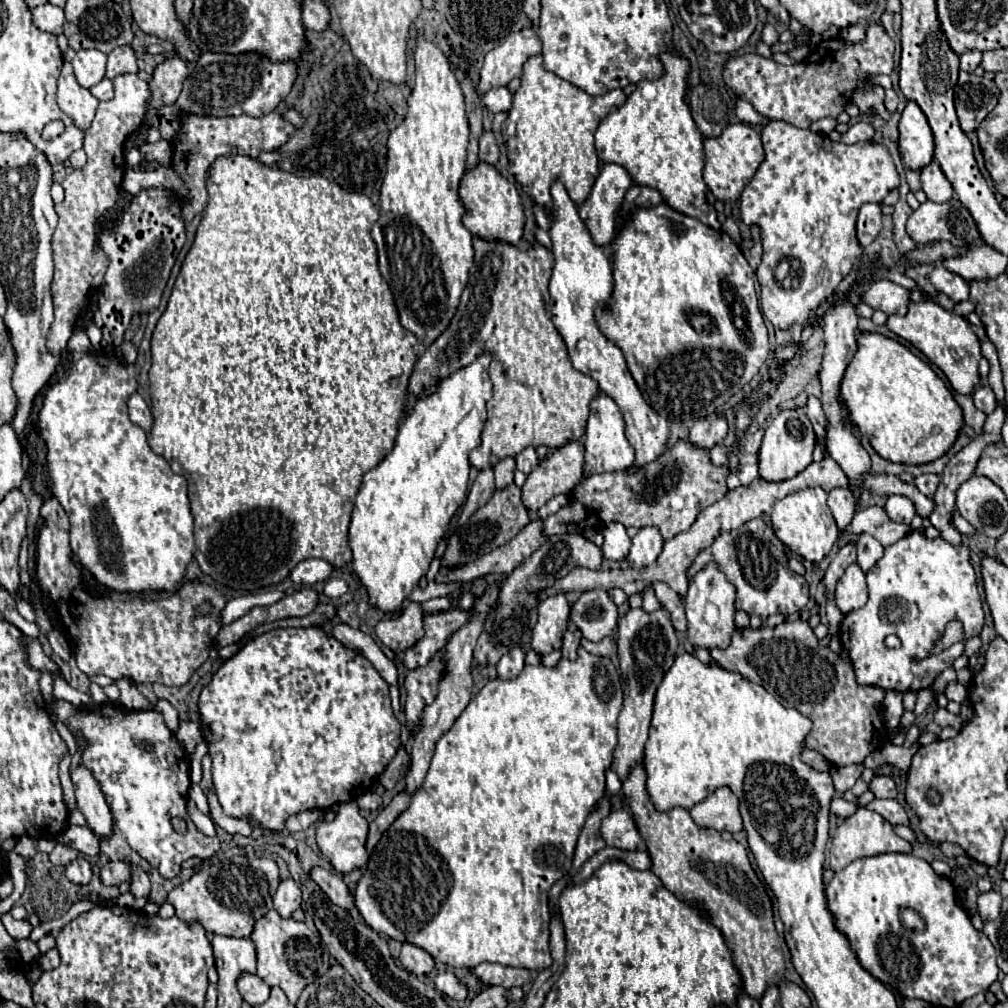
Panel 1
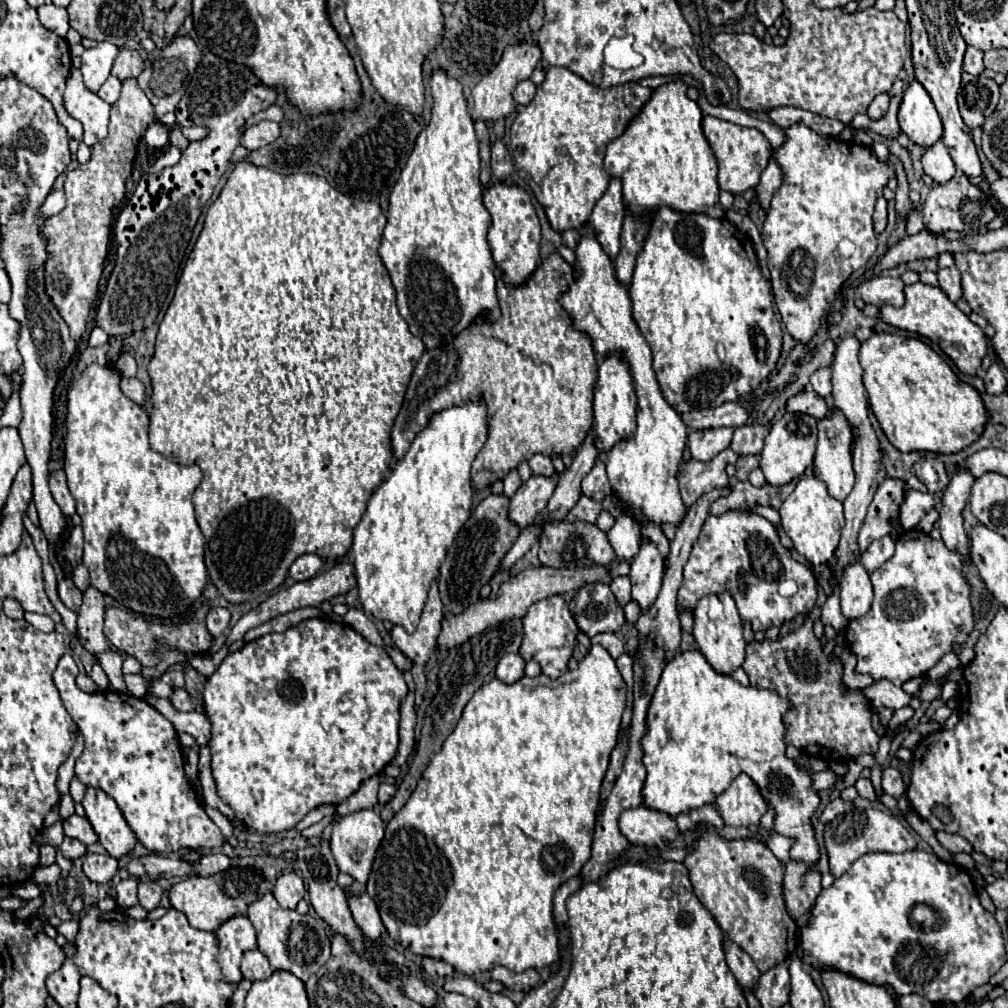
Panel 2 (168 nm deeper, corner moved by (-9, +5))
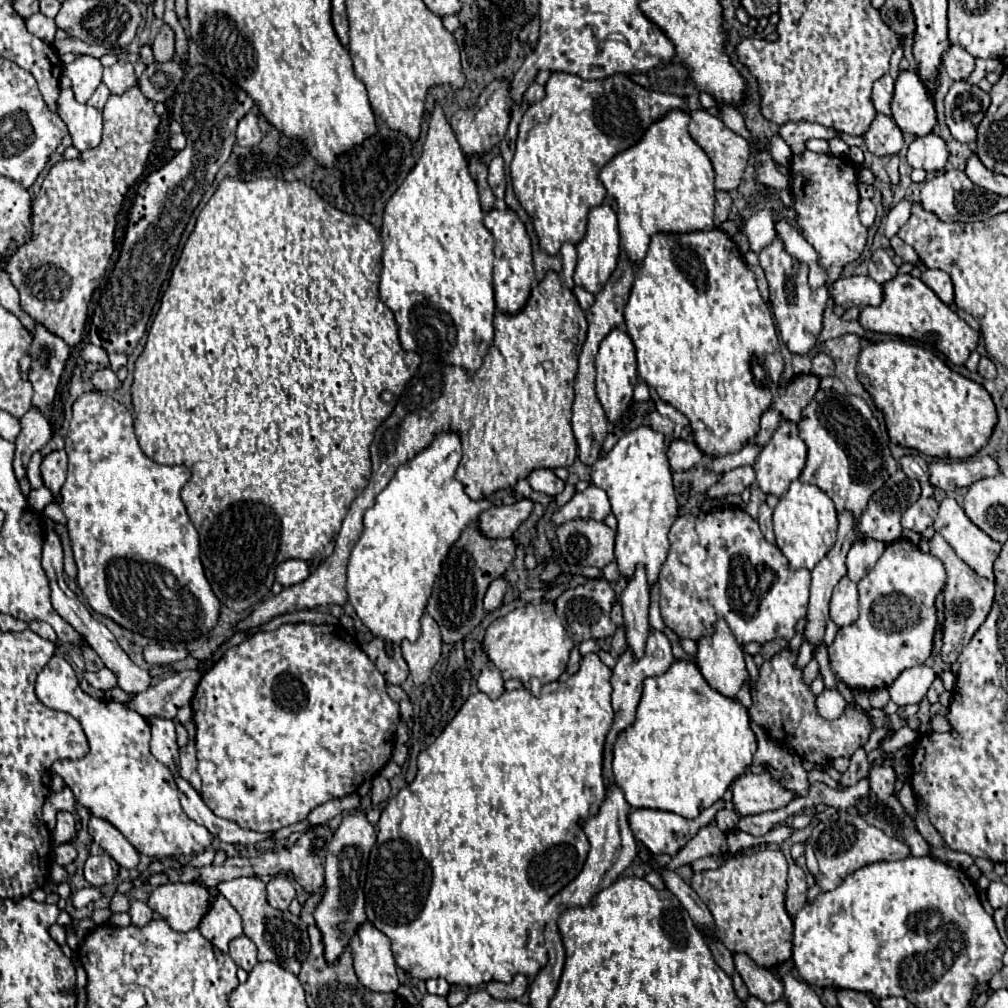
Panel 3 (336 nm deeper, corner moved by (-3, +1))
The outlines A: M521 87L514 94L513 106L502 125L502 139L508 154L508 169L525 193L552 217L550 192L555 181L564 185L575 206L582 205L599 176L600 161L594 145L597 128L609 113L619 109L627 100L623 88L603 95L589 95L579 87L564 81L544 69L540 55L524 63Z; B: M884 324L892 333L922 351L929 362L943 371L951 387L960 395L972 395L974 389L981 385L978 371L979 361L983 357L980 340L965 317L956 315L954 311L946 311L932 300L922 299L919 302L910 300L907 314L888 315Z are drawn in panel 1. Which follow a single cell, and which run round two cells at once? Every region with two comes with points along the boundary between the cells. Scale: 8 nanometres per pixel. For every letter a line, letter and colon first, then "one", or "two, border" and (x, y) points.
A: one
B: one

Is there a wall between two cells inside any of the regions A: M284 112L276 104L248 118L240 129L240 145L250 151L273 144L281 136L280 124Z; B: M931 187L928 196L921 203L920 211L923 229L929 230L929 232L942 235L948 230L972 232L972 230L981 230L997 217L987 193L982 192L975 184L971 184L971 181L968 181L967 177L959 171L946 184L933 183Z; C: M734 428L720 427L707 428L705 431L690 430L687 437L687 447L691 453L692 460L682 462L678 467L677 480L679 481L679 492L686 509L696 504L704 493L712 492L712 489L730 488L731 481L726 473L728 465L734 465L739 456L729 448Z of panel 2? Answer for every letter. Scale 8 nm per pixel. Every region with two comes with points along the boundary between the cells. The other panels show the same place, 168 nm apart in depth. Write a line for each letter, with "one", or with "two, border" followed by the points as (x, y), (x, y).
A: two, border (278, 123), (275, 120), (261, 119), (251, 125), (242, 135)
B: one
C: two, border (728, 447), (705, 461), (693, 459)

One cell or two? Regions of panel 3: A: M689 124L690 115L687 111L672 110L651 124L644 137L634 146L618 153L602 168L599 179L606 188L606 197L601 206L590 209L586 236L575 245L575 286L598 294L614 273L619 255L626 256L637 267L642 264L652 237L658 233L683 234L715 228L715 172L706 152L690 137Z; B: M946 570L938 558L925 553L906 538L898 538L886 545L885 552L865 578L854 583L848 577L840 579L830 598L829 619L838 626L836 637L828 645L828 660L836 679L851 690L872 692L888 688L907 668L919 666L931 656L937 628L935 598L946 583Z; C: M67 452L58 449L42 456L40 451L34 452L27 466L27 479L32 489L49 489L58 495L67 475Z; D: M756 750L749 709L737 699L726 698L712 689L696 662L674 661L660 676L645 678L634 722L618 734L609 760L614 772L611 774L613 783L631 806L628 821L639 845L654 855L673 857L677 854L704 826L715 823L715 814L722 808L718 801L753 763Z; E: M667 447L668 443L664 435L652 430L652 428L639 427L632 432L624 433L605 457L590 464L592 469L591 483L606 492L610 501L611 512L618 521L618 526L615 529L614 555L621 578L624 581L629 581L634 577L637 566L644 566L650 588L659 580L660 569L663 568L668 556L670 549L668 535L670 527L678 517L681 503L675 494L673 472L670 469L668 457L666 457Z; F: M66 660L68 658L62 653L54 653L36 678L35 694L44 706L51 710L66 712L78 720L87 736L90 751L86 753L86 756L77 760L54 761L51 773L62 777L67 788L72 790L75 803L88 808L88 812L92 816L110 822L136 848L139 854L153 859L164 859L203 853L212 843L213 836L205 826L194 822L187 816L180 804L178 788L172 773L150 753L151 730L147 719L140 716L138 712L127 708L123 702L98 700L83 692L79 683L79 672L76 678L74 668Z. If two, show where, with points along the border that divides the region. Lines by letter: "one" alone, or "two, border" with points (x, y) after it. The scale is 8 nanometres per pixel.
A: two, border (604, 203), (615, 214), (621, 254)
B: two, border (857, 583), (857, 617), (848, 625), (838, 627)
C: two, border (43, 457), (39, 464), (43, 487)
D: two, border (717, 802), (705, 807), (692, 818), (687, 818), (673, 811), (650, 807), (631, 809)
E: one
F: one

